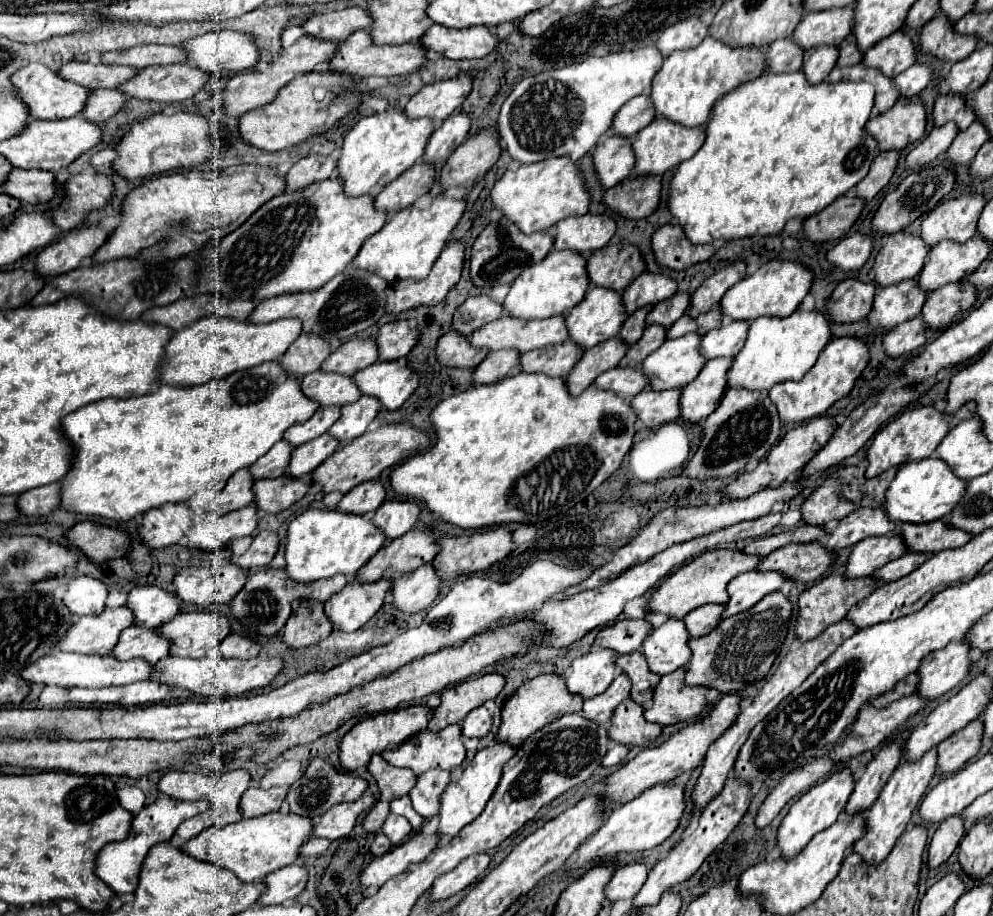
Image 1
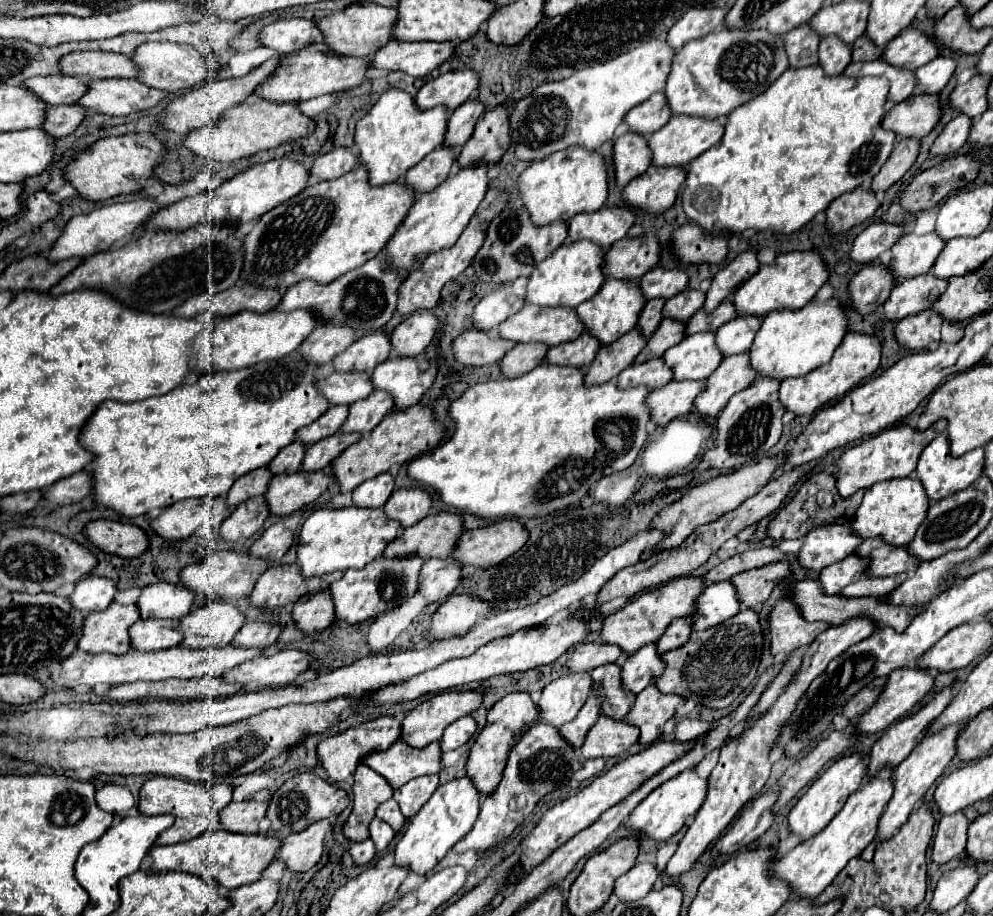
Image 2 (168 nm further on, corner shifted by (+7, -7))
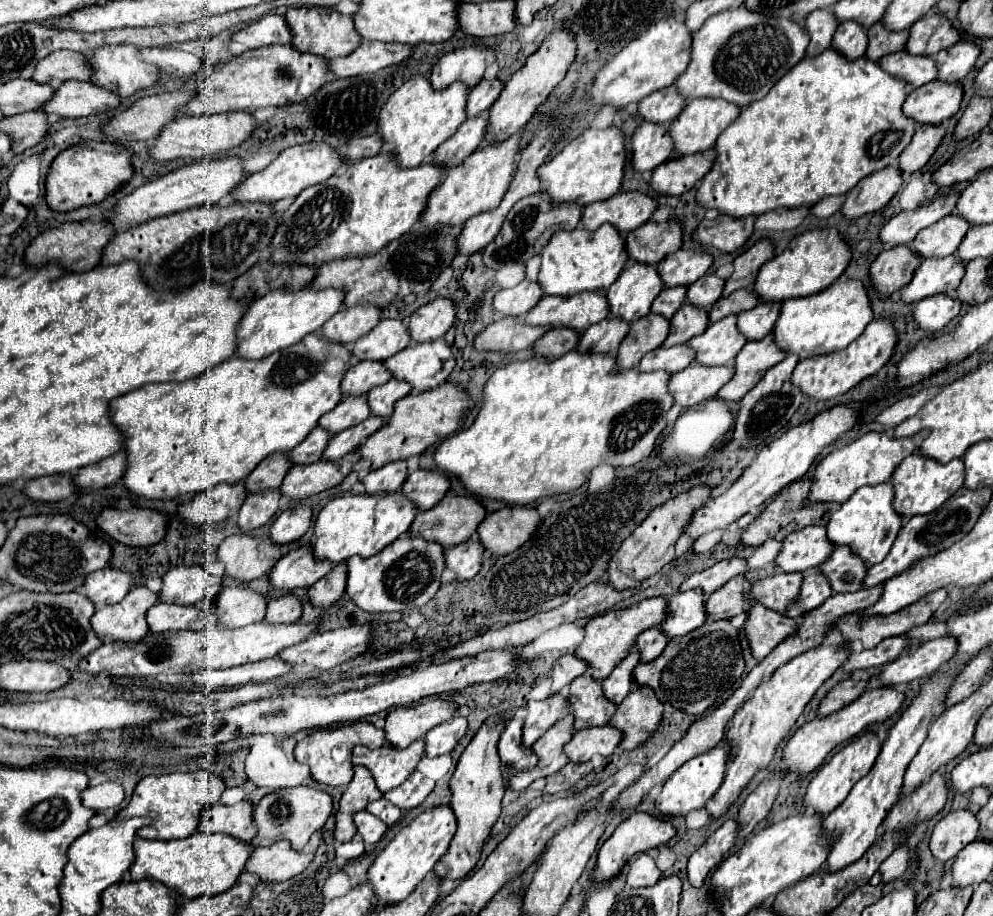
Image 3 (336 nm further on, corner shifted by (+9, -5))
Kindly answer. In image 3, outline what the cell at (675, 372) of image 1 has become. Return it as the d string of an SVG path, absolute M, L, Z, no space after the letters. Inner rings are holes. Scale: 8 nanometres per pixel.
M735 315L719 319L717 323L709 325L701 335L695 335L687 341L689 349L695 351L695 363L703 367L733 363L737 351L745 343L745 337L735 327Z

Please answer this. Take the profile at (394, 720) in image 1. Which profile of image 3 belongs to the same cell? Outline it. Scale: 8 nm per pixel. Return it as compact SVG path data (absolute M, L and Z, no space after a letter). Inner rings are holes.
M355 721L351 725L343 725L339 729L333 731L325 731L325 729L317 729L311 731L305 739L301 739L295 747L295 759L299 763L307 763L311 767L311 775L313 779L317 779L319 783L325 785L347 785L353 779L353 763L351 763L351 751L355 745L365 745L369 749L379 749L381 745L385 745L385 731L377 729L373 723L367 721Z

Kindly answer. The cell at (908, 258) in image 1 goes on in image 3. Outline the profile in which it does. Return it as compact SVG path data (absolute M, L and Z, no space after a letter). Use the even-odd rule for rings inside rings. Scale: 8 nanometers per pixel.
M947 215L939 219L937 223L925 227L911 243L909 247L921 257L921 259L939 259L949 257L959 247L961 239L965 237L965 231L969 229L969 223L965 219L957 219L955 215Z

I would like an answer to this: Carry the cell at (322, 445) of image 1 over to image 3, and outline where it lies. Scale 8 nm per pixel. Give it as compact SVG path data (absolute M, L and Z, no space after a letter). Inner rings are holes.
M369 417L359 425L353 425L349 429L345 429L345 431L335 433L329 439L329 443L327 443L325 451L323 451L323 459L325 461L337 461L343 455L355 451L357 445L363 443L371 433L375 433L383 423L385 423L385 419L381 419L381 417Z

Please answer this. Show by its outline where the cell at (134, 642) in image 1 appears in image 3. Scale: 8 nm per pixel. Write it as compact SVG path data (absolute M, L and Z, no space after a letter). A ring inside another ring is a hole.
M157 603L147 611L151 633L165 631L197 631L201 629L201 613L195 607L177 607L173 603Z

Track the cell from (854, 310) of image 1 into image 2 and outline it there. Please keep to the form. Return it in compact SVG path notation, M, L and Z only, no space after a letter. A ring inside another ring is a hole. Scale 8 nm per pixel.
M865 265L849 283L849 295L853 299L855 311L867 315L879 309L891 295L893 285L895 277L887 273L885 265Z

